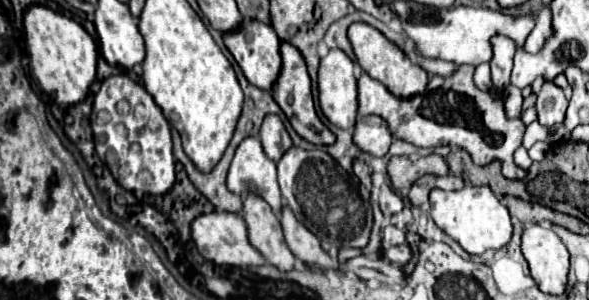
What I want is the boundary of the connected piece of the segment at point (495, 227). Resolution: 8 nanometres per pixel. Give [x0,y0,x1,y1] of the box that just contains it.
[429,187,513,255]

